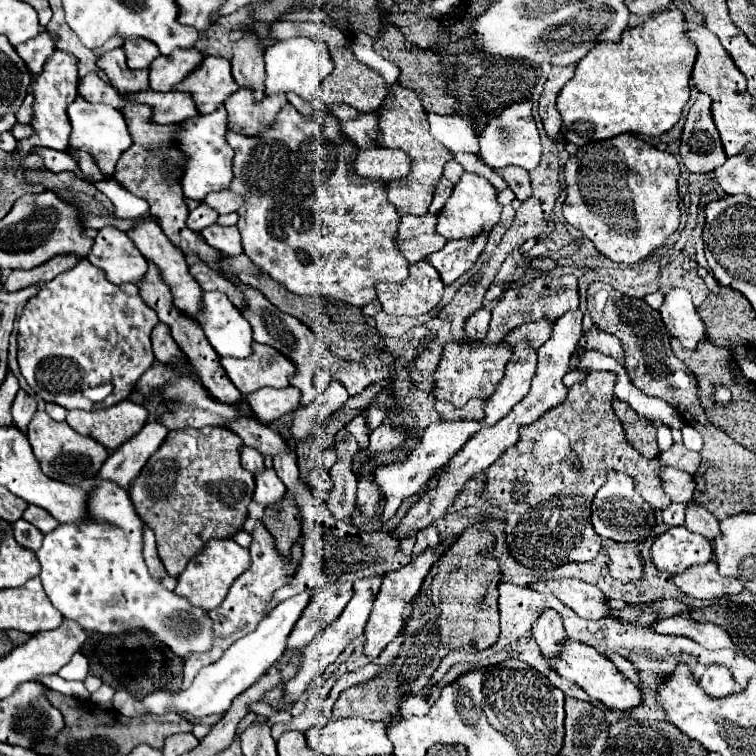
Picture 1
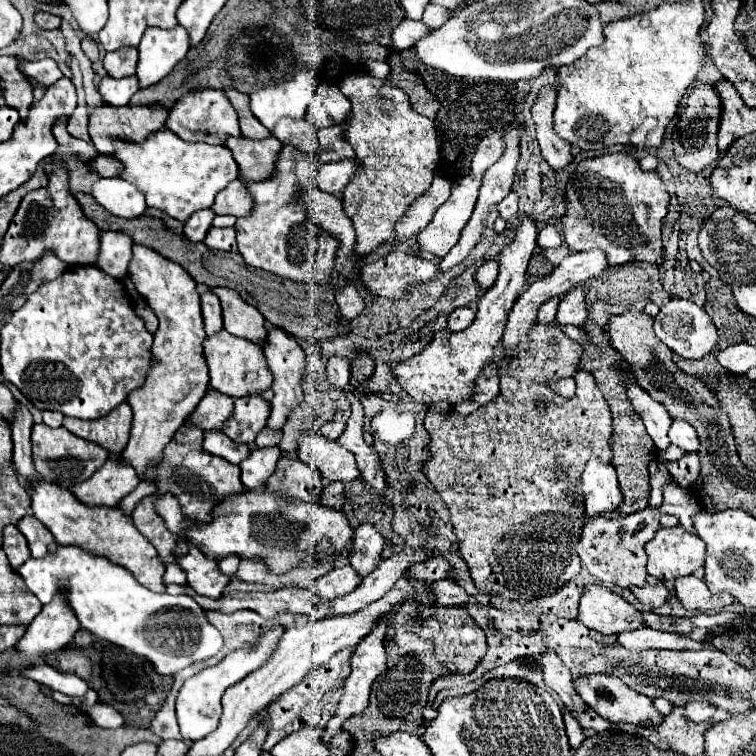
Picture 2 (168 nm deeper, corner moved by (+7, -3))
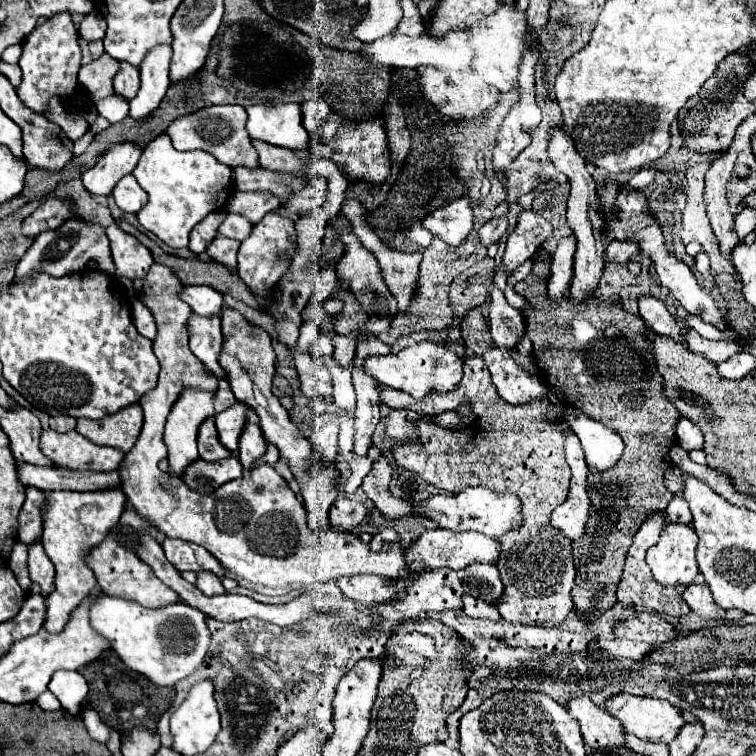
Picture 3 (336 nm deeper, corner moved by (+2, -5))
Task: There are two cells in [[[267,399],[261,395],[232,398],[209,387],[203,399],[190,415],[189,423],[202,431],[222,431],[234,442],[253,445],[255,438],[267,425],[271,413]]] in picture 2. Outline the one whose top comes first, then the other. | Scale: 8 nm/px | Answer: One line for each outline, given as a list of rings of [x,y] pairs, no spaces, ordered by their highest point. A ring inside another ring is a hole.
[[[209,387],[190,415],[189,423],[202,431],[222,431],[234,411],[234,398]]]
[[[261,395],[234,398],[234,411],[225,425],[225,435],[234,442],[252,446],[268,423],[271,408]]]

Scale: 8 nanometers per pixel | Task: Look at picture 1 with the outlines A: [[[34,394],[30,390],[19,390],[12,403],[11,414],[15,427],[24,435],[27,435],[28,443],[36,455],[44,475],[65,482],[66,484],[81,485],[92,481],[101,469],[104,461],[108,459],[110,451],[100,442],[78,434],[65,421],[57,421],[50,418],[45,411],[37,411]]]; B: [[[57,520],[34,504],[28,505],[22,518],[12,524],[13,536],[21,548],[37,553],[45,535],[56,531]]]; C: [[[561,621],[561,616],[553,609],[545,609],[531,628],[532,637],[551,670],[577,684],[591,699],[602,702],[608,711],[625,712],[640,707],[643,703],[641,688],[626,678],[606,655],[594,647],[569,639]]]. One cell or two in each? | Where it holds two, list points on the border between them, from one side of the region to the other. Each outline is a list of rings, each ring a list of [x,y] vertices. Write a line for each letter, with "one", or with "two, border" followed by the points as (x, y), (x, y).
A: two, border (36, 410), (28, 422), (27, 434)
B: two, border (21, 518), (32, 523), (44, 535)
C: two, border (569, 639), (563, 643), (562, 650), (553, 661), (555, 670)

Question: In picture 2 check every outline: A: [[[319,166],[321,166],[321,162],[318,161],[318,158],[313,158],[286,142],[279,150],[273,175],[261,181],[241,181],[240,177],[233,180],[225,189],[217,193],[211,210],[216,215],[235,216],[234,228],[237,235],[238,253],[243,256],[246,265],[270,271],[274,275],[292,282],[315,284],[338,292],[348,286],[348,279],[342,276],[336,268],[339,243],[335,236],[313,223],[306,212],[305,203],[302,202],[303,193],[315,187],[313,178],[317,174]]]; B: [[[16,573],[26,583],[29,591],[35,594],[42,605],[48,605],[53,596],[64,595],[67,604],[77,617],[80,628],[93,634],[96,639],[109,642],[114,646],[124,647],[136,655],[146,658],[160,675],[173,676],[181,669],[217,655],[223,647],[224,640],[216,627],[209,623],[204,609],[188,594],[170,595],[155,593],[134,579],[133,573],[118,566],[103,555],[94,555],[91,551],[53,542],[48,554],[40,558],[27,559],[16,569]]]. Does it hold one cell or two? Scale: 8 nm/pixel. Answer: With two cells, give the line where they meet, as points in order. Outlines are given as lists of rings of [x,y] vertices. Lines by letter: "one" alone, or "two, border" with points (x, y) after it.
A: two, border (243, 181), (246, 191), (252, 199), (252, 207), (248, 214), (236, 218)
B: one

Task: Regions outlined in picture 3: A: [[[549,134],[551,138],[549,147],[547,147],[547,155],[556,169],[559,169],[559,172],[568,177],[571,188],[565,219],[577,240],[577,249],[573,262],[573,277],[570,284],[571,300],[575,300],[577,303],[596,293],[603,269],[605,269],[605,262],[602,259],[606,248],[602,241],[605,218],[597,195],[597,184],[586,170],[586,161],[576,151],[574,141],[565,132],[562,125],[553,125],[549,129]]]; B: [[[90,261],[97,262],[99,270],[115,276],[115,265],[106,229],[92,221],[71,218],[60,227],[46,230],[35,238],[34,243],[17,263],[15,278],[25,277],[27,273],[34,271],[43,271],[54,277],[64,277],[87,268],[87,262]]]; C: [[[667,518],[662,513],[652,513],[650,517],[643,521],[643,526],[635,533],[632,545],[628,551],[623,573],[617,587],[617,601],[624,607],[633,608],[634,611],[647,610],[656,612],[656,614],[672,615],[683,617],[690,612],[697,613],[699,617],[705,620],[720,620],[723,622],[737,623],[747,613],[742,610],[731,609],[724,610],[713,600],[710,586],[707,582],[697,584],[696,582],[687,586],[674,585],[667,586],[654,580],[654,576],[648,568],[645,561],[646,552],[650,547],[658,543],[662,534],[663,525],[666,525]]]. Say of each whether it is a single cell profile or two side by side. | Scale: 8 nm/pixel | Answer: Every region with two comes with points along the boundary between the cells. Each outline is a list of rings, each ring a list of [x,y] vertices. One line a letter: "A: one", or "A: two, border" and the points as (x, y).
A: one
B: one
C: two, border (686, 586), (681, 597), (691, 611)

